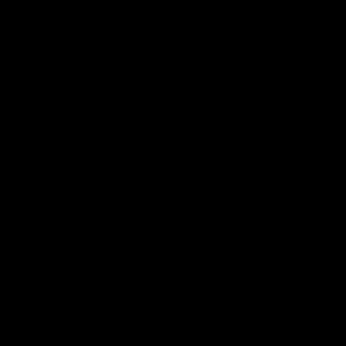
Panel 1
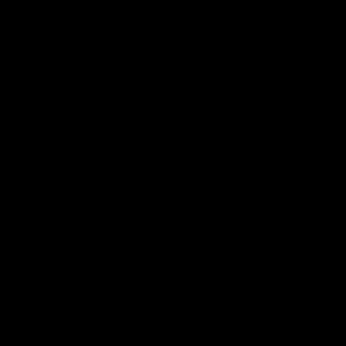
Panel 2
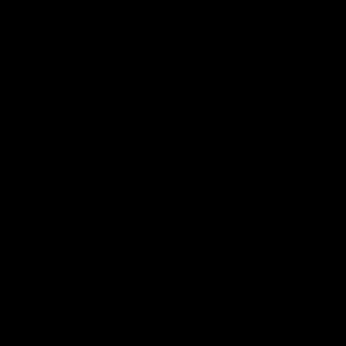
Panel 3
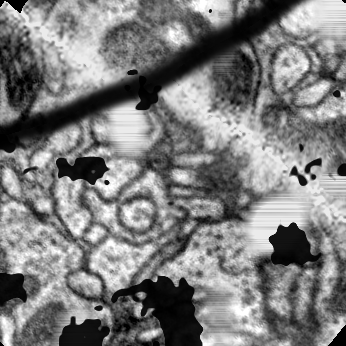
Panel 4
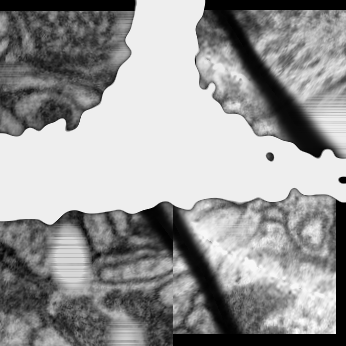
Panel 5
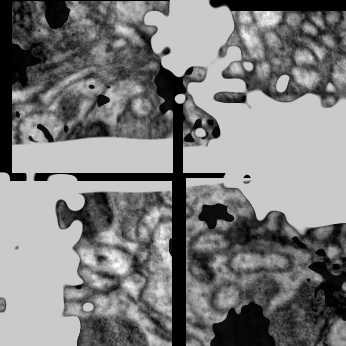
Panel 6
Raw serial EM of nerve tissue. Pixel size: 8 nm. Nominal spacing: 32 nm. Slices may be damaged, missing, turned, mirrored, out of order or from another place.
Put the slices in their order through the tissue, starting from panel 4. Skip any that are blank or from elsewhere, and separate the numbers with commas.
4, 5, 6

